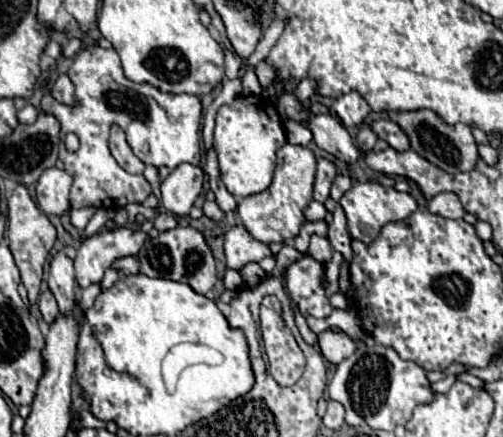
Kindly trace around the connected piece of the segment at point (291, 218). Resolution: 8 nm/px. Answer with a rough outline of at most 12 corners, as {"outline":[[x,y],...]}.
{"outline":[[277,150],[273,184],[239,200],[265,244],[295,238],[311,202],[315,156]]}

